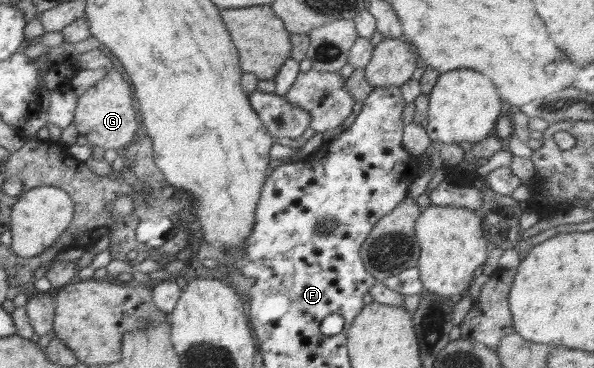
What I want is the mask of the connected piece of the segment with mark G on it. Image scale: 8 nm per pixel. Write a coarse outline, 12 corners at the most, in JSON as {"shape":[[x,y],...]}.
{"shape":[[119,66],[78,97],[72,124],[122,152],[139,125]]}

